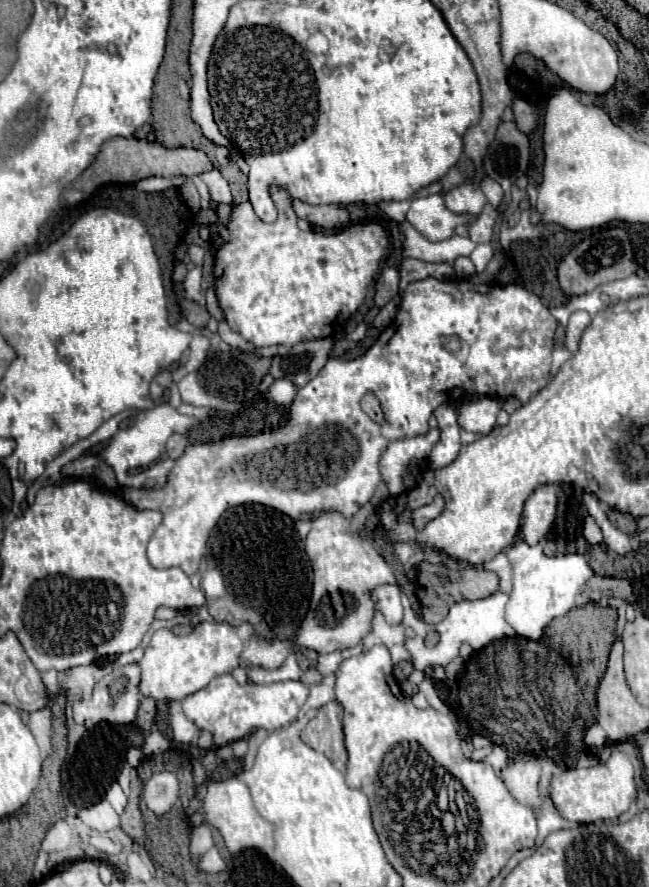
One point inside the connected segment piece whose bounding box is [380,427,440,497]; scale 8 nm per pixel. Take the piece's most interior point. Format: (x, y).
(399, 453)

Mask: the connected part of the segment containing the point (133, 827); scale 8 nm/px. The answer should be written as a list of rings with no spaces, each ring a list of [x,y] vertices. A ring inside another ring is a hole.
[[[134,779],[132,785],[130,785],[132,793],[128,797],[128,805],[124,809],[124,813],[120,815],[120,827],[134,839],[138,841],[140,845],[144,845],[146,841],[146,835],[144,835],[144,819],[142,819],[142,813],[138,809],[138,797],[142,793],[142,781],[140,779]]]

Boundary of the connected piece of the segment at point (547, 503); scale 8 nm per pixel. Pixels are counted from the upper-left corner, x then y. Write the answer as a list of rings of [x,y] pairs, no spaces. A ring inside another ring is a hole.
[[[542,485],[524,503],[520,535],[528,545],[536,545],[556,519],[556,489],[554,485]]]

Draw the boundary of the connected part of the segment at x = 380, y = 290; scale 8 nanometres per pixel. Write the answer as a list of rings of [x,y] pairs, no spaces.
[[[384,267],[376,279],[376,295],[374,303],[376,307],[384,307],[396,293],[398,293],[398,269],[396,267]]]

